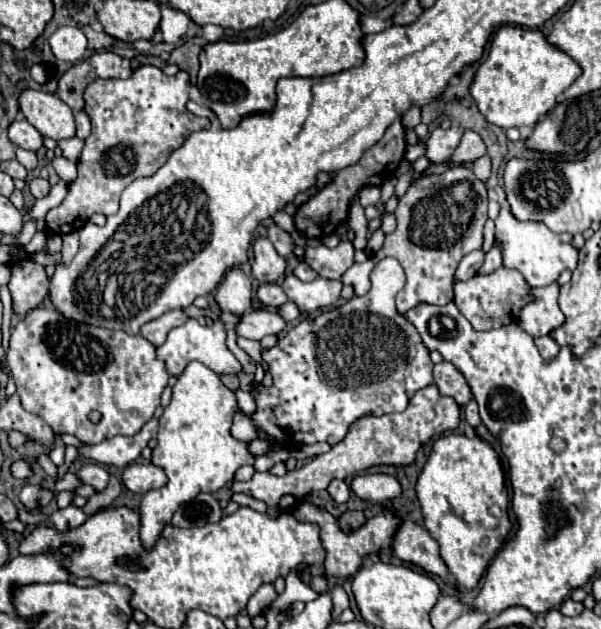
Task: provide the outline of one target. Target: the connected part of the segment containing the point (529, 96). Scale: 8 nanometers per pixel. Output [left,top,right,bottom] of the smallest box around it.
[470,25,582,129]

